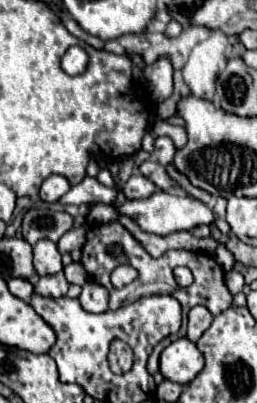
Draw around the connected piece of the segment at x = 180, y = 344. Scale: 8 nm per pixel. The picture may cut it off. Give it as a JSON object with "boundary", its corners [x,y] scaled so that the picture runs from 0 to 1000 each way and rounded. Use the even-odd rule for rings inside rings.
{"boundary":[[[693,839],[623,878],[623,923],[685,953],[732,953],[794,913],[794,883],[732,839]]]}

